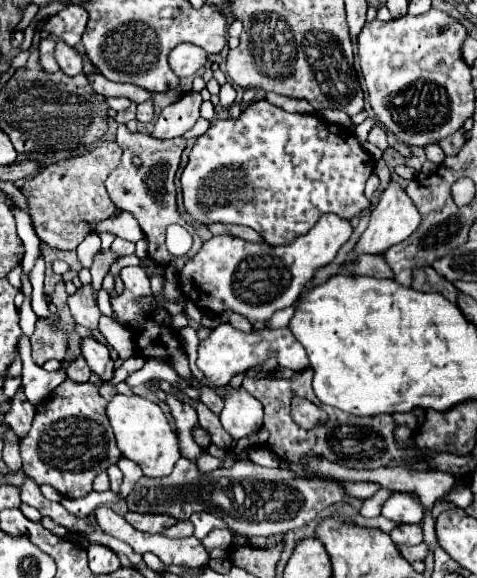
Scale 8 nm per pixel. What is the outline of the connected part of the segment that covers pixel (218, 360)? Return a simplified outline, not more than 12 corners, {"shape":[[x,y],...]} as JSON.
{"shape":[[218,325],[198,347],[214,387],[276,355],[302,371],[308,357],[288,327],[238,331]]}

